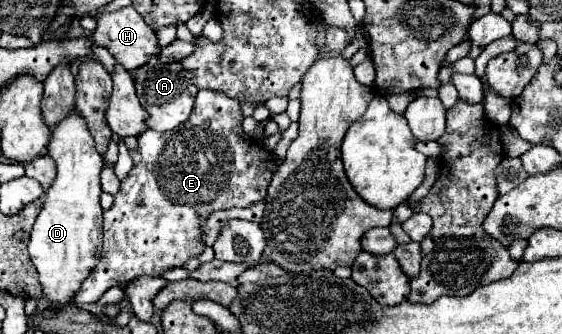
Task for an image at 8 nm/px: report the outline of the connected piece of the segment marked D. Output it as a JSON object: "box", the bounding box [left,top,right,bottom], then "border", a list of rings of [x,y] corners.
{"box":[28,110,102,310],"border":[[[76,110],[54,128],[48,144],[48,154],[56,162],[58,174],[50,190],[44,194],[46,204],[32,228],[28,252],[32,264],[38,270],[40,286],[44,286],[42,298],[48,300],[54,310],[60,310],[80,290],[80,284],[84,282],[84,278],[88,278],[88,274],[96,266],[96,260],[100,258],[102,156],[96,152],[88,126]]]}

